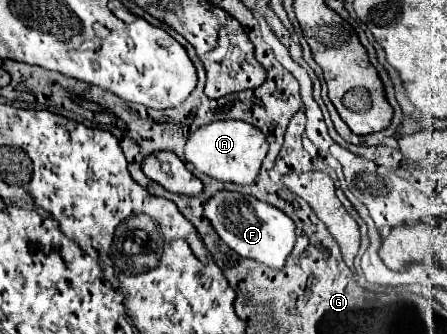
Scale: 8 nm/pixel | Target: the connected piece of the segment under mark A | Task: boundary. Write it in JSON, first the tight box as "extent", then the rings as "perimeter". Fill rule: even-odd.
{"extent":[186,121,268,183],"perimeter":[[[212,121],[198,127],[186,141],[186,161],[192,163],[200,173],[206,173],[220,181],[252,183],[258,175],[262,159],[266,157],[268,141],[266,135],[246,121]]]}

